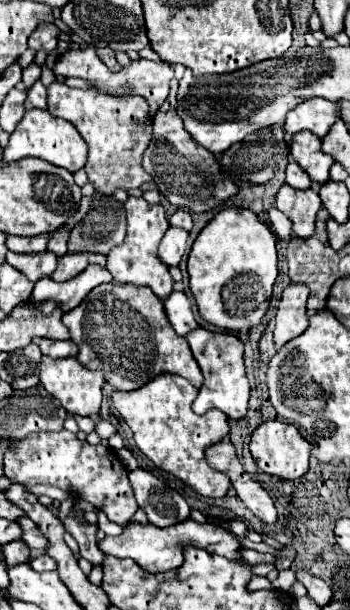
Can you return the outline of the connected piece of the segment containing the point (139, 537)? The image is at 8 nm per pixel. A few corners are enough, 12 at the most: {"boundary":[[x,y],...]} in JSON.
{"boundary":[[130,522],[100,542],[146,572],[180,568],[186,546],[238,562],[242,544],[214,522]]}

